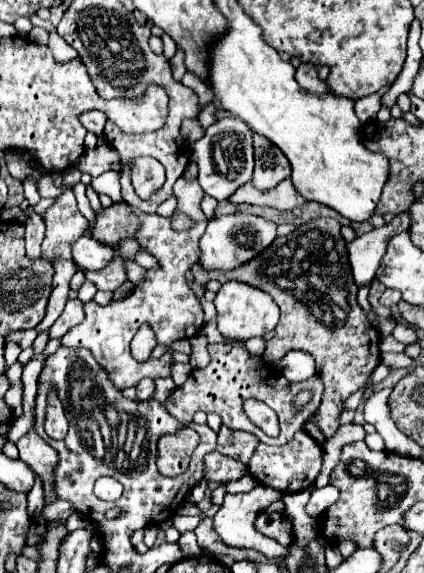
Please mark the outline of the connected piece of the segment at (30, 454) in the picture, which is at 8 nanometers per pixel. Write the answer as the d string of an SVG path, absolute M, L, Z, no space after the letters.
M33 430L17 442L17 448L19 448L19 458L25 464L29 464L33 472L41 476L45 486L45 502L55 500L51 484L53 484L53 466L57 464L57 452Z

